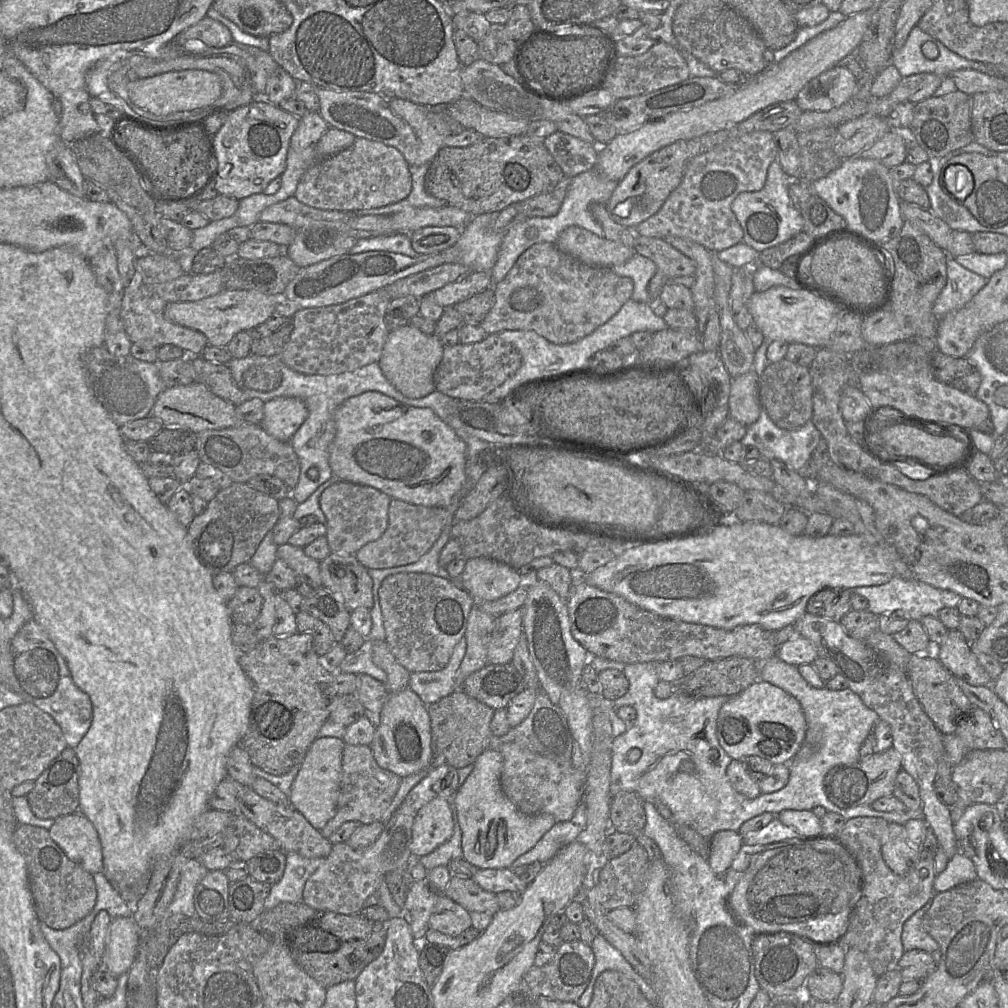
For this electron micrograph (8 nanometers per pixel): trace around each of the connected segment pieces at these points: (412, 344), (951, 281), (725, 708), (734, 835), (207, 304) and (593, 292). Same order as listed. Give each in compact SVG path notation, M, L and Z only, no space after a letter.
M408 325L390 330L378 361L385 377L403 395L424 397L435 390L434 374L443 356L443 345L436 335Z
M947 255L947 281L937 297L932 311L942 318L947 313L962 308L987 283L986 278L962 267L955 257Z
M757 681L731 697L720 709L717 737L732 760L759 756L772 764L787 764L800 750L807 721L800 703L783 689L765 681Z
M721 830L710 839L710 854L708 863L716 875L726 874L732 861L743 845L739 831Z
M223 290L198 301L167 303L164 313L168 320L202 332L209 345L227 347L236 334L251 331L270 318L281 296L283 295L268 295L255 290Z
M542 242L524 251L503 280L492 286L495 302L479 324L485 332L498 334L505 330L534 331L549 342L562 345L589 335L611 318L631 299L632 279L617 275L610 267L587 265L562 252L554 243Z

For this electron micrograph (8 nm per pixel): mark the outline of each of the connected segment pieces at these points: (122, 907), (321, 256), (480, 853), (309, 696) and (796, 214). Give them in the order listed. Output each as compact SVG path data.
M103 872L92 874L96 890L97 900L91 913L98 913L102 910L108 912L111 918L132 917L132 911L122 899L120 893L107 880Z
M292 196L265 208L259 216L259 221L286 224L295 230L295 238L288 247L285 247L285 254L297 266L305 268L334 256L349 254L358 240L350 234L349 220L353 216L347 211L313 208Z
M486 749L474 762L474 768L454 796L462 832L463 858L476 868L508 868L520 855L533 848L556 824L548 813L527 815L520 812L503 793L500 776L503 757L498 749Z
M295 632L287 636L272 635L260 642L254 649L239 656L239 664L250 679L254 696L247 730L241 745L247 751L253 766L266 773L281 776L299 766L318 732L328 719L336 697L334 671L329 669L313 648L309 633Z
M775 160L768 167L764 187L759 191L739 193L731 204L743 229L742 241L758 252L783 243L803 230L803 218L788 194L790 181L790 177Z

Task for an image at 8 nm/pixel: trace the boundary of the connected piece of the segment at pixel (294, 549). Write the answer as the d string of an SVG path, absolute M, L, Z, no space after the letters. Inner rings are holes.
M285 543L278 546L277 557L283 560L311 588L322 586L320 561L307 556L303 548Z

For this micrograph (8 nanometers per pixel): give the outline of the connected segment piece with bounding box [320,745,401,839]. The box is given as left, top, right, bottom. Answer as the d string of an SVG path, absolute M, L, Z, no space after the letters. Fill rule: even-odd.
M344 745L338 805L334 816L320 830L322 836L328 839L343 823L348 821L359 824L373 822L385 824L390 818L389 806L398 791L400 781L401 777L377 764L369 745Z

